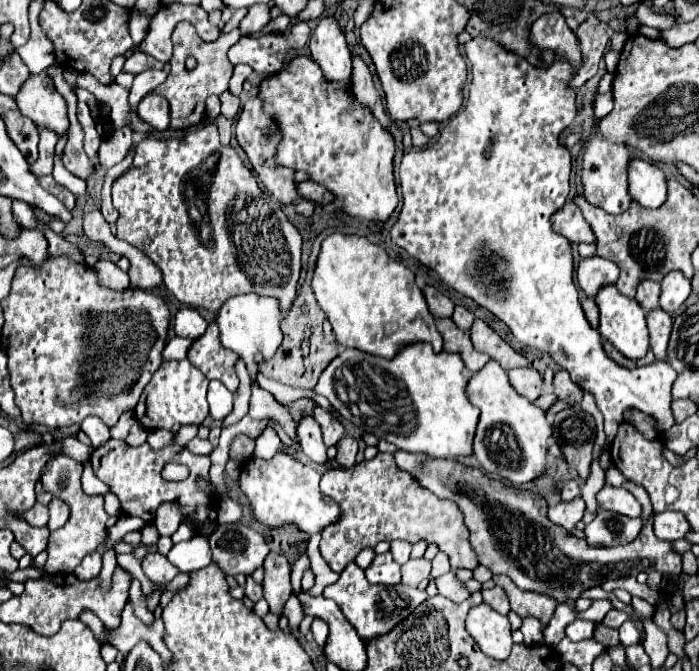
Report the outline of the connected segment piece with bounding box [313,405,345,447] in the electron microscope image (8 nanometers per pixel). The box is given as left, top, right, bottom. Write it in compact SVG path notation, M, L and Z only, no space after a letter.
M315 405L313 417L315 417L315 421L321 425L323 439L325 439L325 445L327 445L327 447L335 445L335 443L345 435L345 429L343 429L341 421L339 421L337 417L333 417L331 413L327 413L321 405Z

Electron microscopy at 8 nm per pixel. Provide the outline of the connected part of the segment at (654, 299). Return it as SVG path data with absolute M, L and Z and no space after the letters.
M641 281L641 285L637 285L635 299L645 311L657 309L659 307L659 283L655 283L655 281Z

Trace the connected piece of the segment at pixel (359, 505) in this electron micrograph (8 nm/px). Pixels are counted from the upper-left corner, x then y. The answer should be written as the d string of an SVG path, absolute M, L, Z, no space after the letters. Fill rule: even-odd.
M377 453L373 459L365 459L351 469L335 467L327 469L321 477L321 493L341 505L341 521L325 527L321 533L321 555L329 567L337 573L345 569L349 561L365 547L375 547L379 541L405 539L417 543L425 539L427 543L437 543L443 553L447 553L451 567L477 567L477 555L469 545L469 531L463 523L461 509L447 499L439 499L429 489L421 487L415 477L401 471L389 453Z

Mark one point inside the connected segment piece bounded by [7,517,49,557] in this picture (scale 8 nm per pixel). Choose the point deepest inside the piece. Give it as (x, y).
(34, 540)

